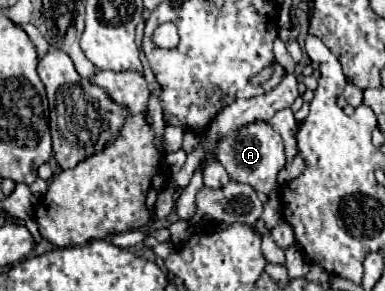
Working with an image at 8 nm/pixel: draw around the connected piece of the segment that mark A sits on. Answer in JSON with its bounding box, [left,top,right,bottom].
[218,122,286,196]

